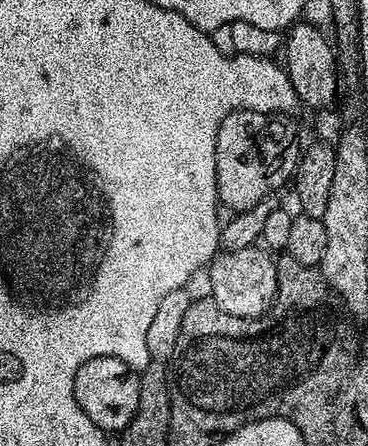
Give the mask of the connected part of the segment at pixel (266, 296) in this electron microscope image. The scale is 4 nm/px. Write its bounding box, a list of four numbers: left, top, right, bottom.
[208,246,278,318]

